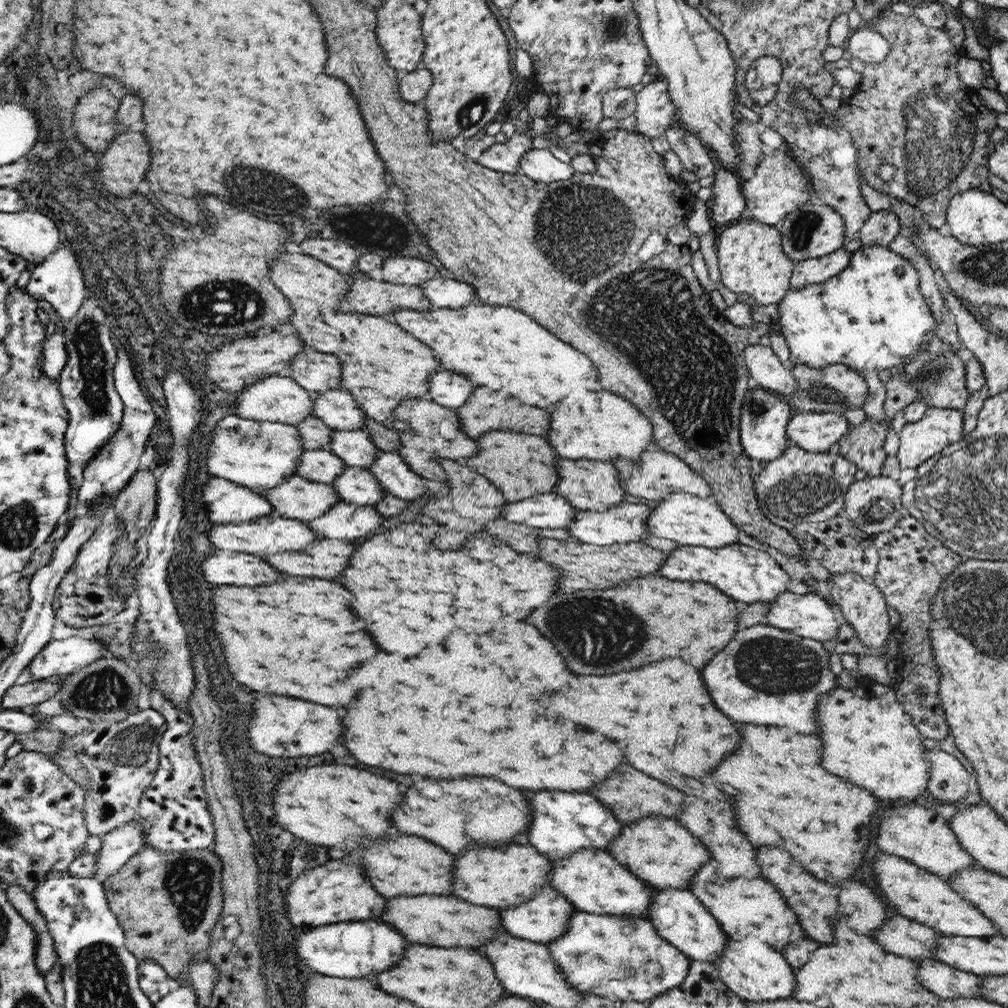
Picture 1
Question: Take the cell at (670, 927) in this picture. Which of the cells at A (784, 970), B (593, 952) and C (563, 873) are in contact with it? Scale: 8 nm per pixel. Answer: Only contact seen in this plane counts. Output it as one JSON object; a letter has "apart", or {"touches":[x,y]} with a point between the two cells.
{"A":{"touches":[722,949]},"B":{"touches":[668,940]},"C":{"touches":[652,902]}}

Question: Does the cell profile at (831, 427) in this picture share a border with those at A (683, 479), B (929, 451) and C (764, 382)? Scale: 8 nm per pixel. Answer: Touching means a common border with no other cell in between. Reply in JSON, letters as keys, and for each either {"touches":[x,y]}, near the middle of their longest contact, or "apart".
{"A":"apart","B":"apart","C":"apart"}

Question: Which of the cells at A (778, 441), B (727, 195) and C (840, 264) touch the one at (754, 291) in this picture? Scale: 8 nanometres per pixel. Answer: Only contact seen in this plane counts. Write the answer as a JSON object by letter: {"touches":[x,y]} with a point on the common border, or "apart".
{"A":"apart","B":{"touches":[729,224]},"C":{"touches":[791,275]}}

